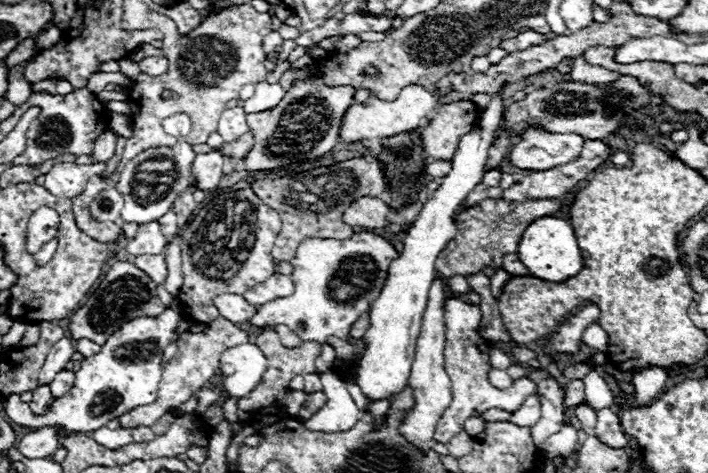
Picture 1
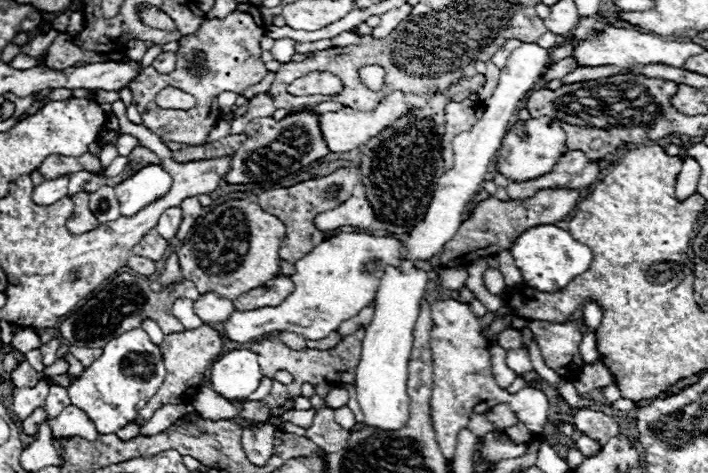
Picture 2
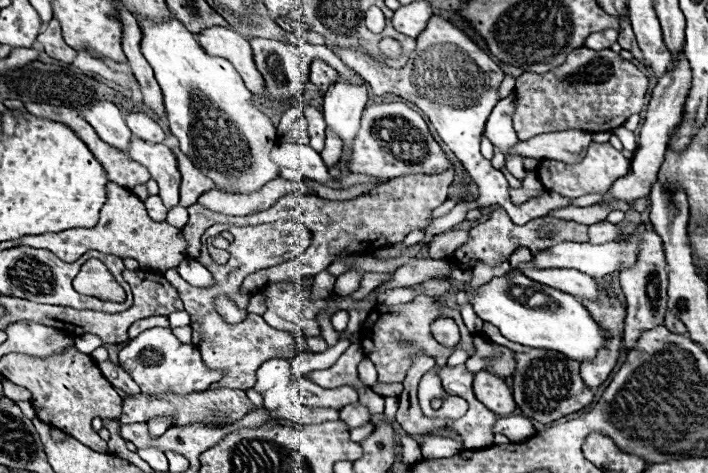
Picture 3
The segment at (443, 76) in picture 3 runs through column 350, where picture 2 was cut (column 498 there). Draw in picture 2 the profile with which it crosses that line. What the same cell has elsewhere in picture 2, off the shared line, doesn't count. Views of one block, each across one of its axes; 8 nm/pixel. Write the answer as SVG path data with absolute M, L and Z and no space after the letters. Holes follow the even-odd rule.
M508 40L494 56L492 56L492 62L502 70L504 66L506 66L506 60L508 60L508 54L514 50L514 48L518 48L522 42L520 40Z

